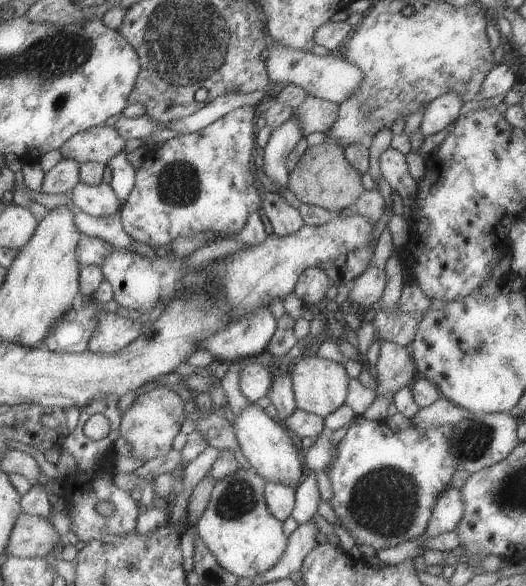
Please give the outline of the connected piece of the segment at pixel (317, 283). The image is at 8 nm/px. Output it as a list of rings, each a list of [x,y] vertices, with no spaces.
[[[307,267],[297,277],[293,292],[306,307],[311,304],[321,306],[324,305],[325,292],[331,285],[331,279],[324,270],[317,267]]]

